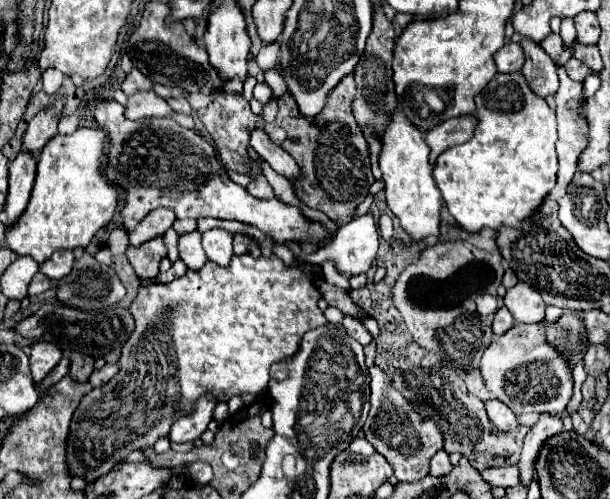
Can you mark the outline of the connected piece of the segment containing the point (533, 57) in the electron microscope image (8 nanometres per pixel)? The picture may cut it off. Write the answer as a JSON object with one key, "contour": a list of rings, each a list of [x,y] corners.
{"contour":[[[514,34],[512,40],[520,42],[524,48],[526,64],[522,68],[522,74],[526,78],[528,86],[532,88],[532,92],[540,98],[556,94],[560,82],[558,82],[556,64],[550,60],[550,56],[540,46],[532,46],[530,42],[524,42],[524,38],[520,38],[520,34]]]}

